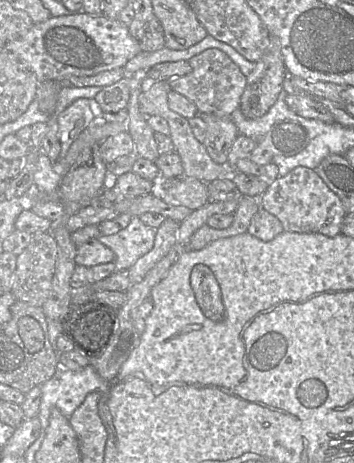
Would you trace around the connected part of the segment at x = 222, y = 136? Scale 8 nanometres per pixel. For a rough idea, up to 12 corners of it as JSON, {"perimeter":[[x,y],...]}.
{"perimeter":[[198,113],[203,142],[215,163],[227,167],[239,136],[230,117]]}

